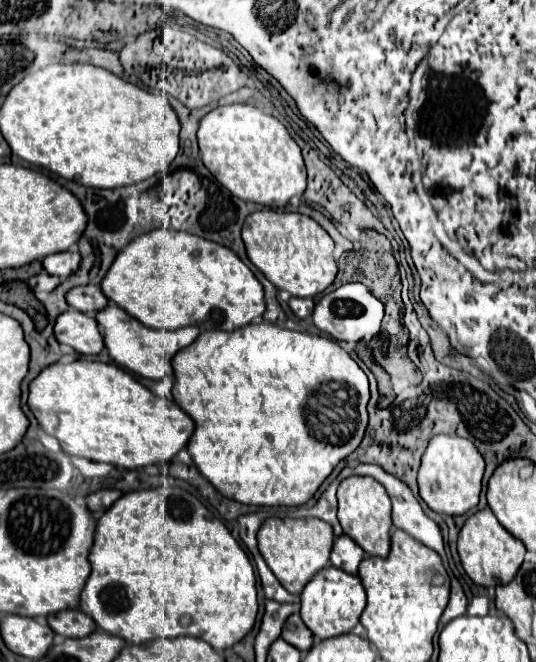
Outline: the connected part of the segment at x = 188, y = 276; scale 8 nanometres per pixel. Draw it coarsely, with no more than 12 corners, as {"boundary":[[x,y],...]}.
{"boundary":[[156,229],[104,295],[152,329],[232,331],[264,291],[228,247]]}

